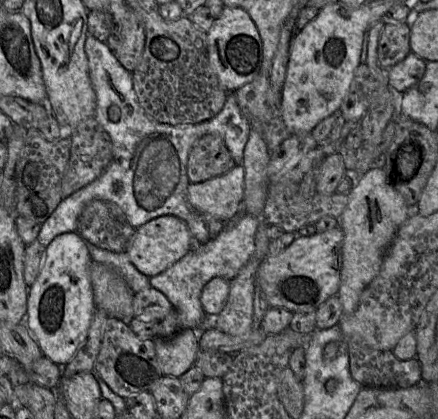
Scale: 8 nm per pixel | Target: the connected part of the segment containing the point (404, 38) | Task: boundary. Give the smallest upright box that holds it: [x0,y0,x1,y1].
[377,22,410,69]

